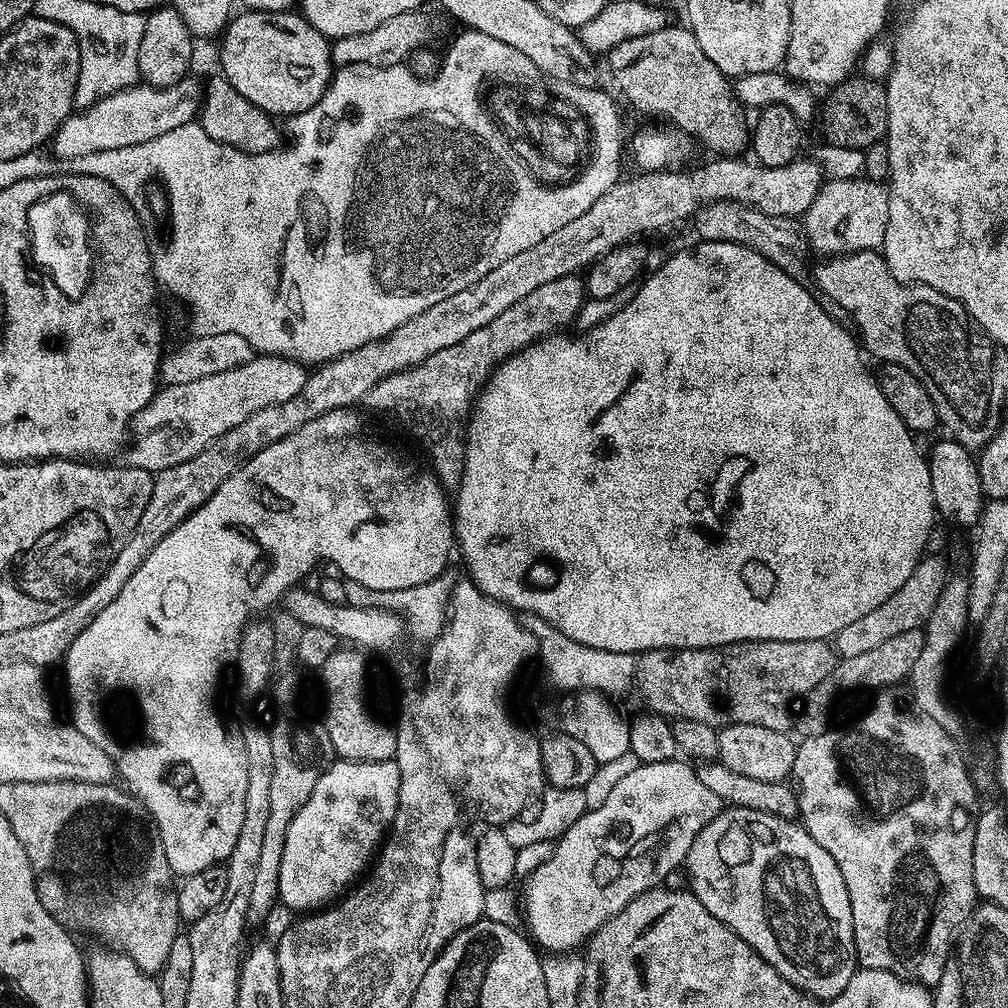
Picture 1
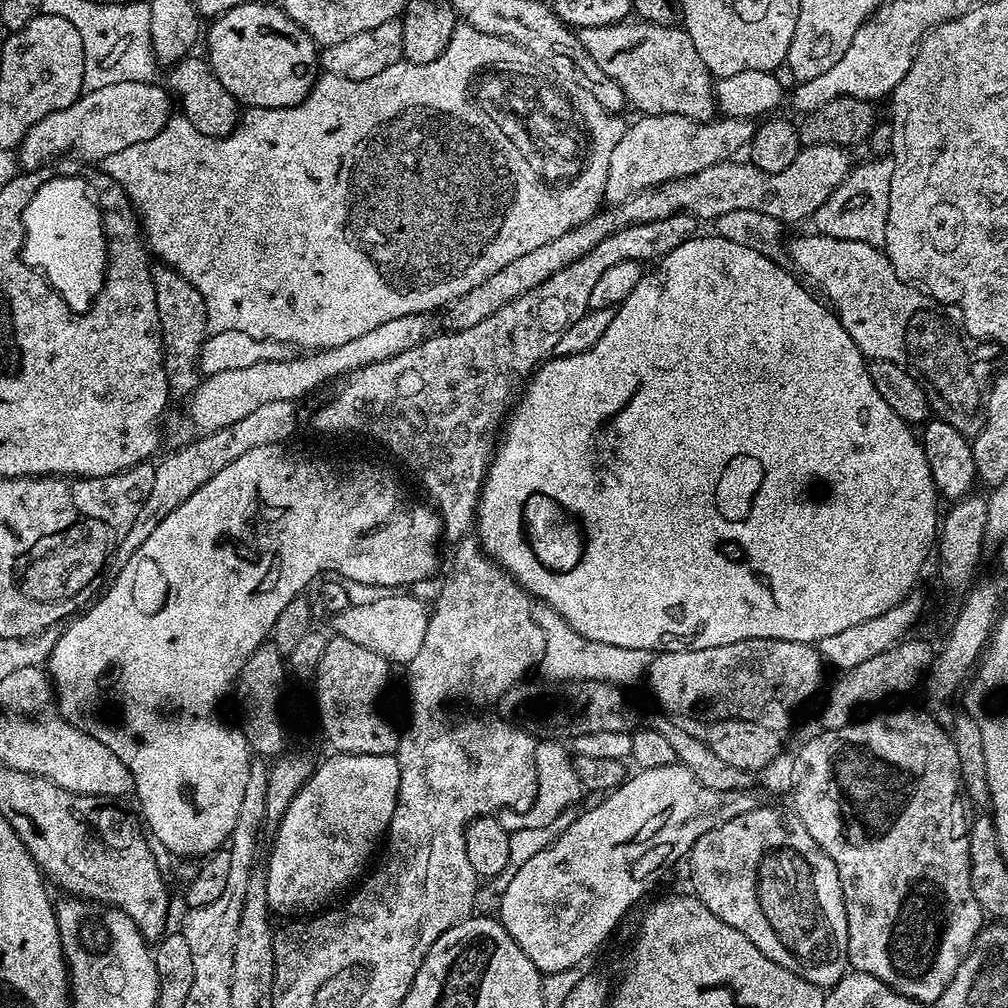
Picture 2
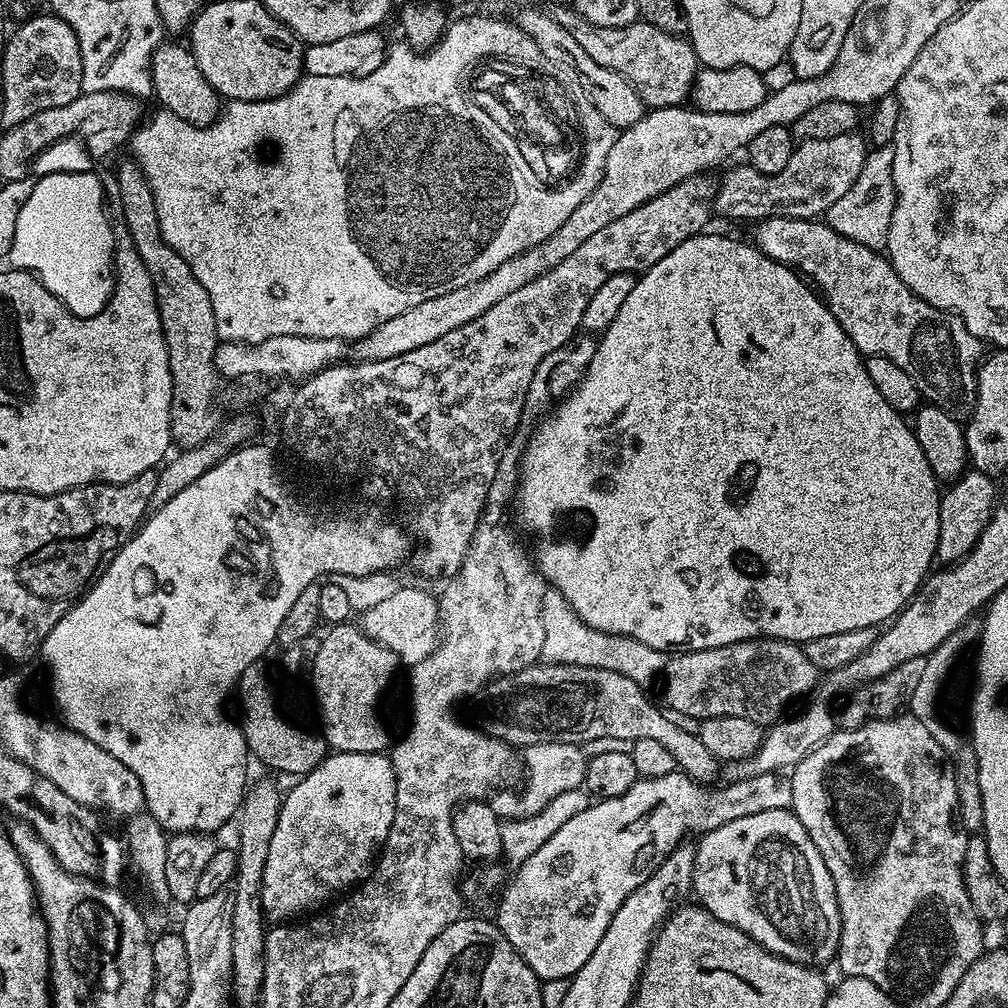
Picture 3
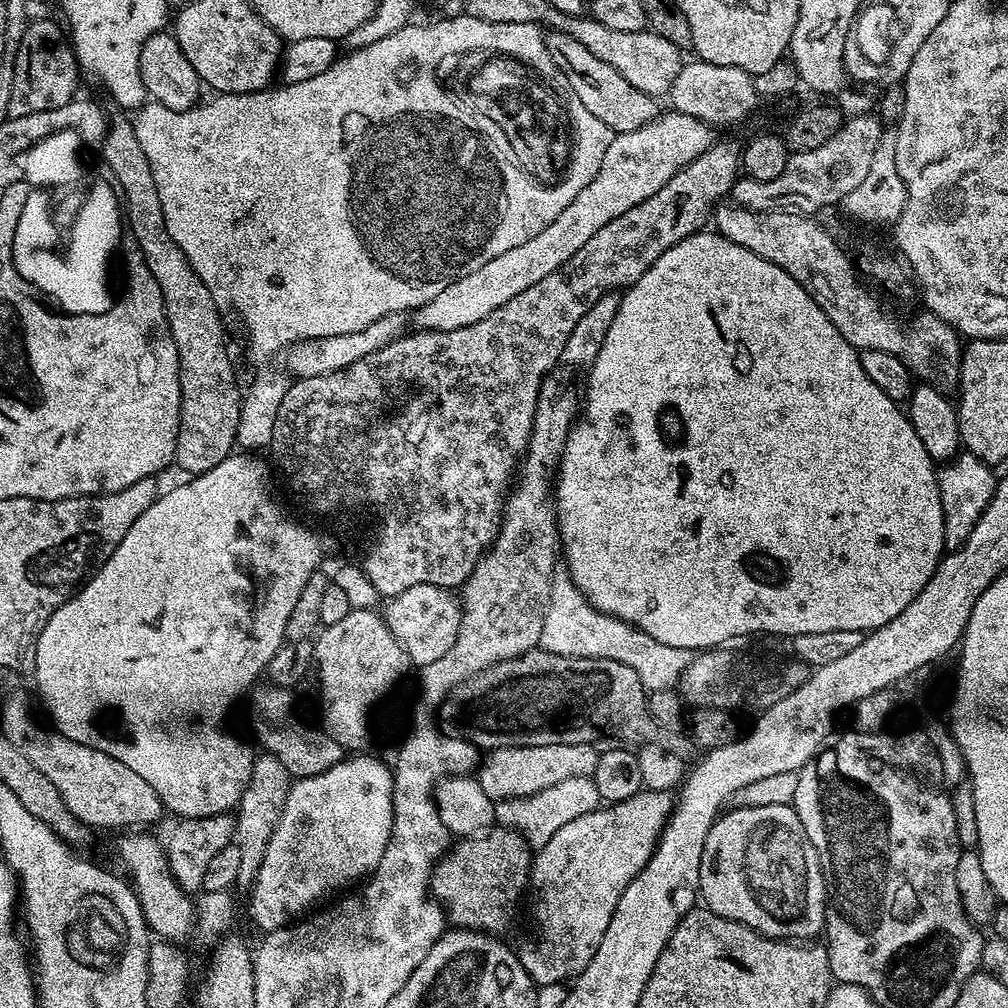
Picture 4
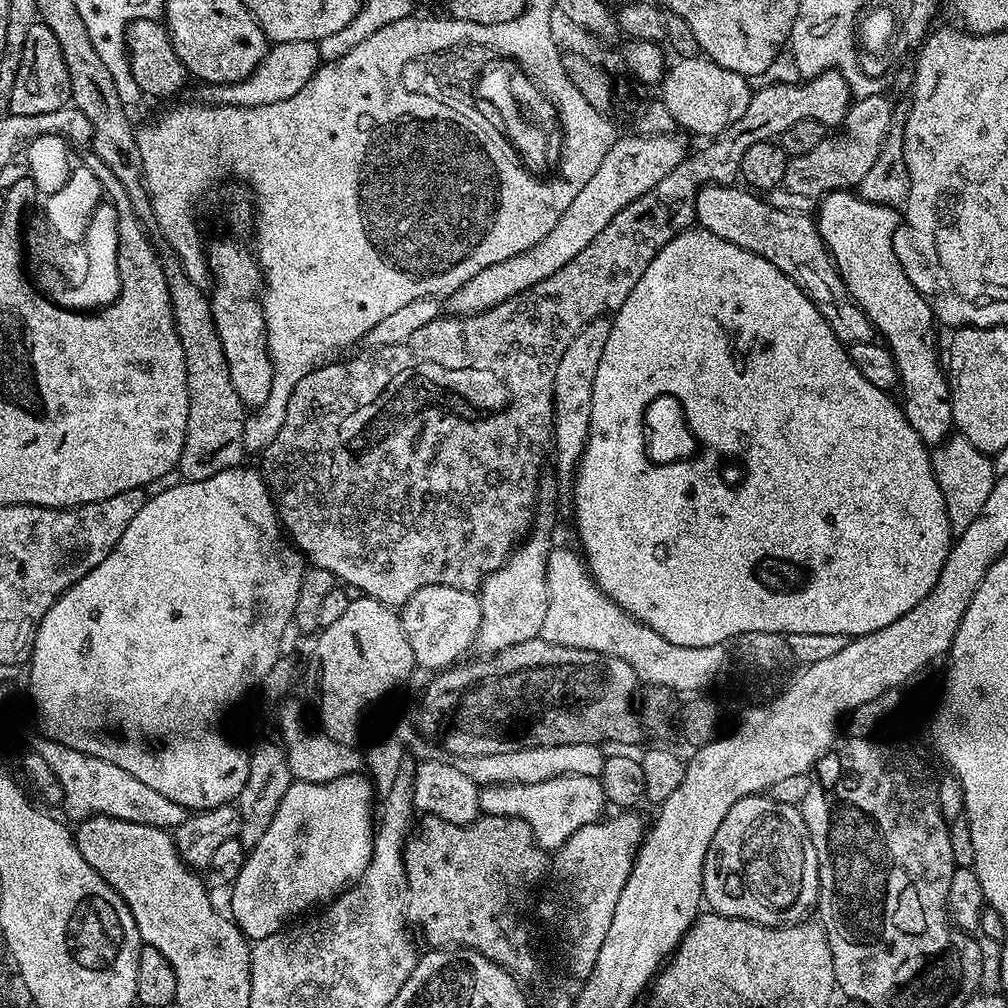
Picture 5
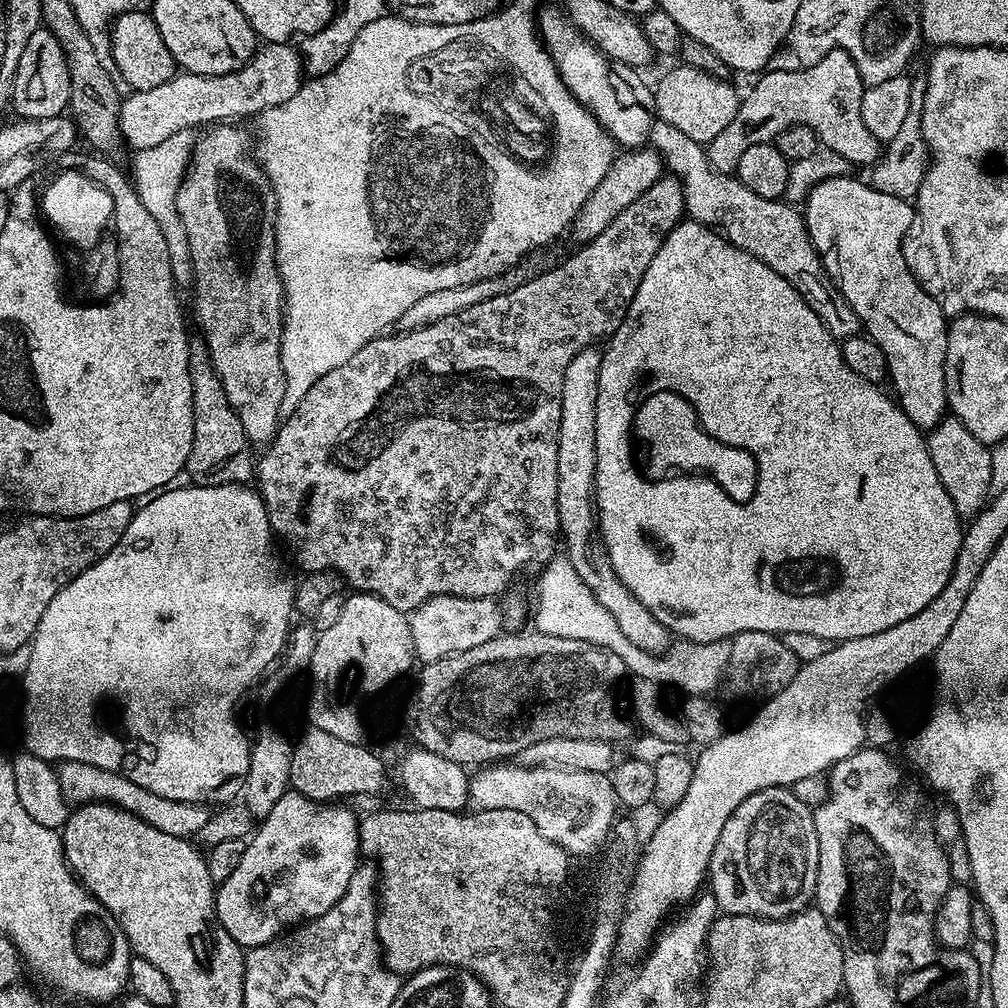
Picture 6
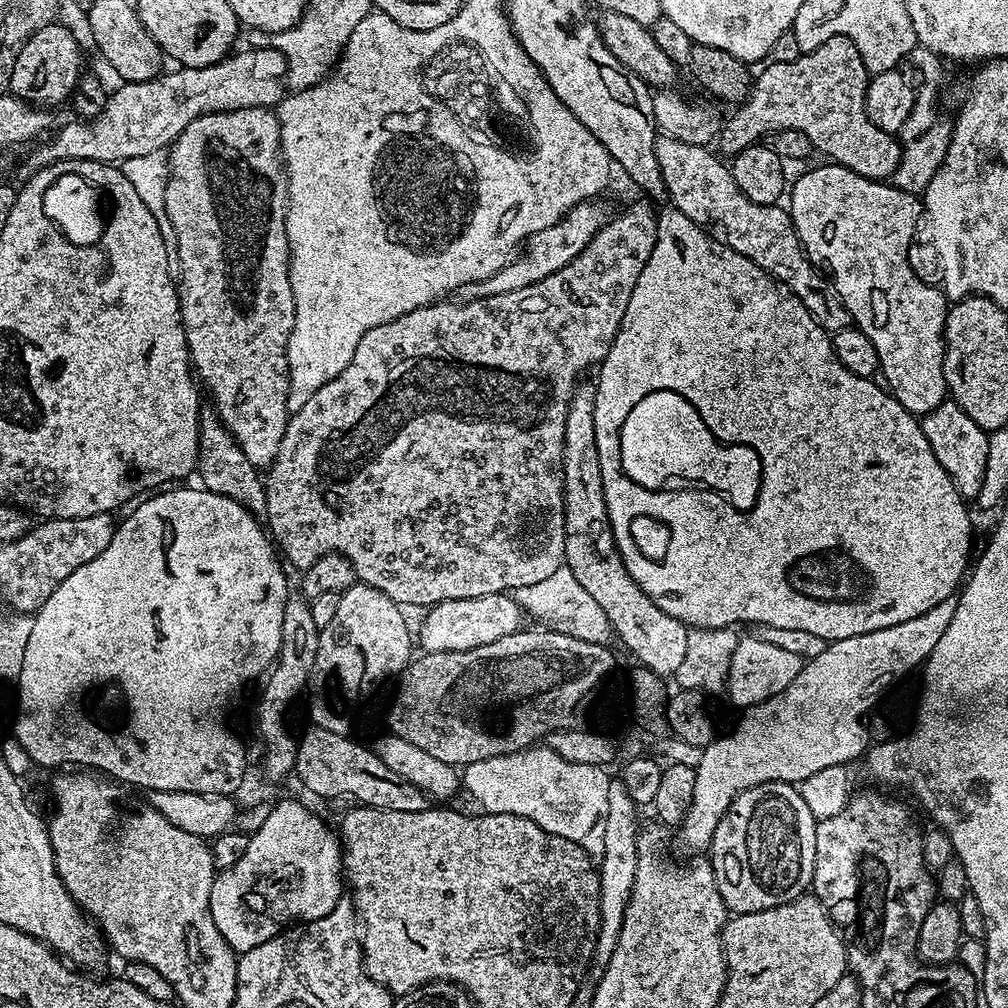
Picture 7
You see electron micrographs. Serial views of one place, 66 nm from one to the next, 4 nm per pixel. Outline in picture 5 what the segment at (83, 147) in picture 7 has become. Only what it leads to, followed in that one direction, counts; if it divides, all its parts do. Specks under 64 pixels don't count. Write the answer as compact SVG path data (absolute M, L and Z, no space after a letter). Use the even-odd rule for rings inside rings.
M299 40L298 42L282 42L272 44L262 62L247 78L233 84L213 84L205 87L204 96L209 105L229 104L230 106L268 106L270 102L282 102L292 95L298 94L310 78L319 70L320 46L314 40Z

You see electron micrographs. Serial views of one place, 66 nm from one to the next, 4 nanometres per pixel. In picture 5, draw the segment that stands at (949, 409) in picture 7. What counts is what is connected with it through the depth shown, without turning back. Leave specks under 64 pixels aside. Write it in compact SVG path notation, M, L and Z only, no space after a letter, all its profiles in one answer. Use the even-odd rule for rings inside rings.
M953 434L941 444L935 445L930 452L932 473L938 482L938 490L942 490L942 498L946 502L946 514L953 533L959 534L978 518L982 506L986 506L986 498L990 498L990 490L994 490L994 482L998 475L994 460L989 453L978 450L974 442L962 435Z

